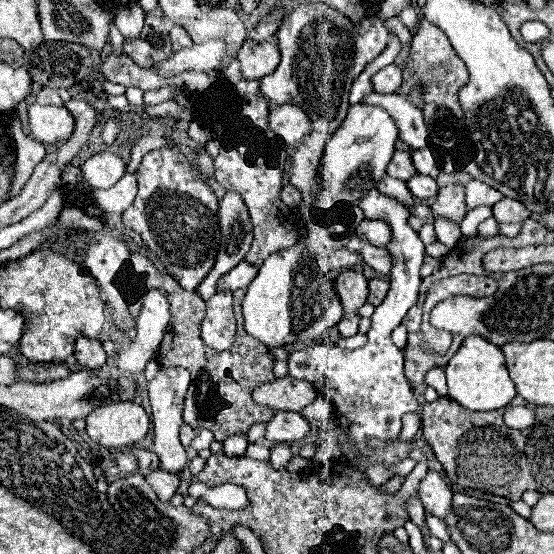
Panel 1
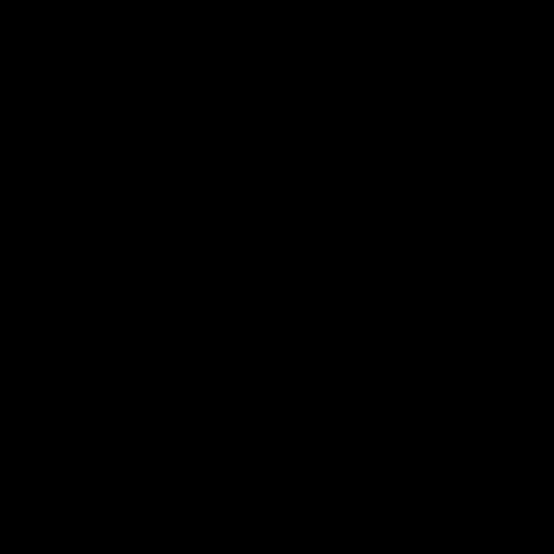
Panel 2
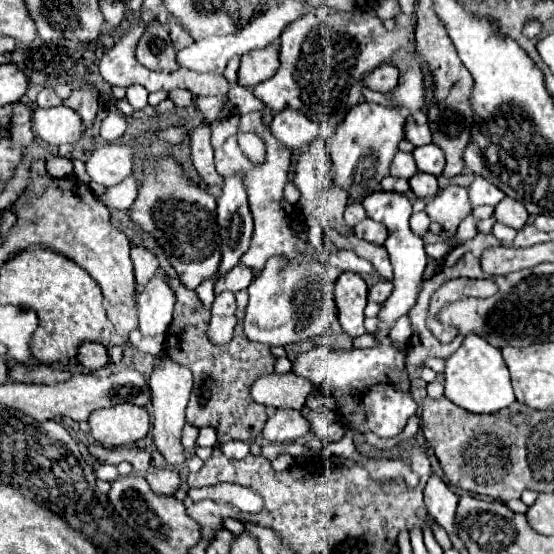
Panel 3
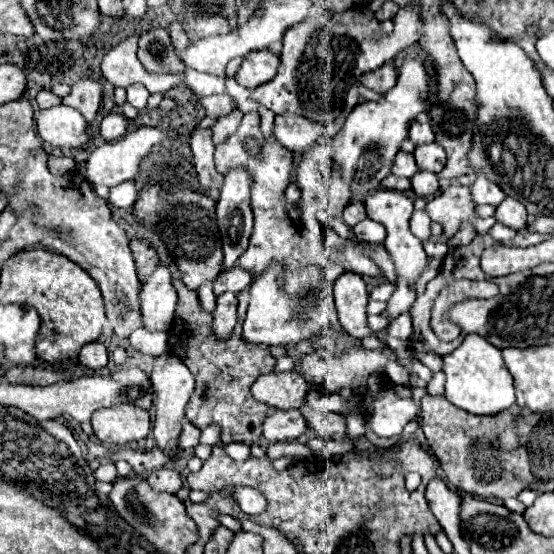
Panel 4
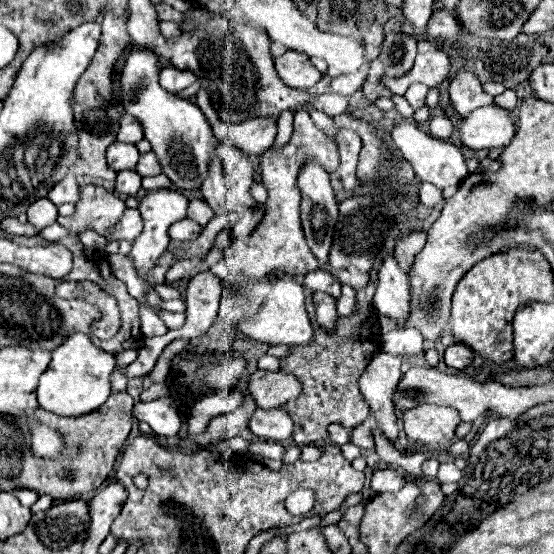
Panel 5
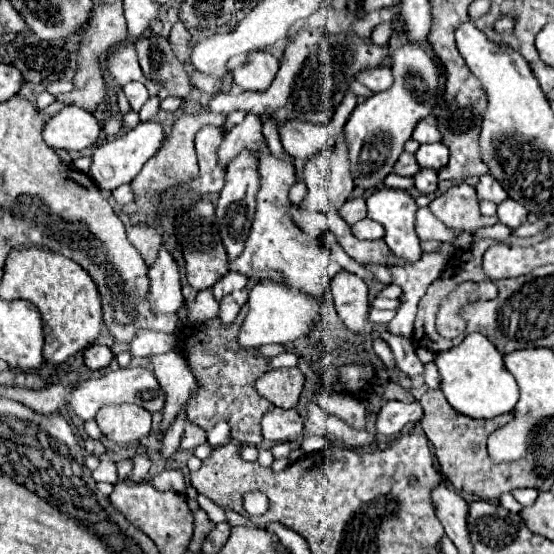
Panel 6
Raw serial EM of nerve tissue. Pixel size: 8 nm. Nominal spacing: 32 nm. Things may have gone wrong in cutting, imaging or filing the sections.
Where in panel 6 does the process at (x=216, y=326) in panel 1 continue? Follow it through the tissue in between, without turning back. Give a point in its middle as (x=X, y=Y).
(x=229, y=307)

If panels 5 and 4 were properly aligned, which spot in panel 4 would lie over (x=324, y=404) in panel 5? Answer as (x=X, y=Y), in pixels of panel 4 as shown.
(x=229, y=404)

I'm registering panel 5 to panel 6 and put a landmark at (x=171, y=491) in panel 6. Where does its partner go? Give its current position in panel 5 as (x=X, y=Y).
(x=382, y=491)

